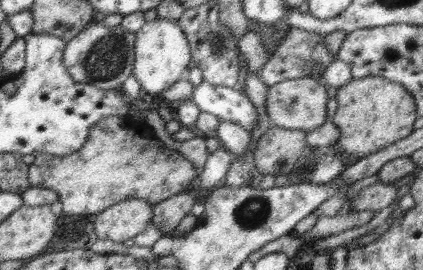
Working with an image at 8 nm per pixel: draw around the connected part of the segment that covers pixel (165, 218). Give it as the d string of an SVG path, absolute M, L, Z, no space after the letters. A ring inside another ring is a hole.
M192 190L178 193L152 206L154 214L151 222L161 229L163 236L169 236L181 219L190 213L193 205L201 202L202 200L194 198Z

